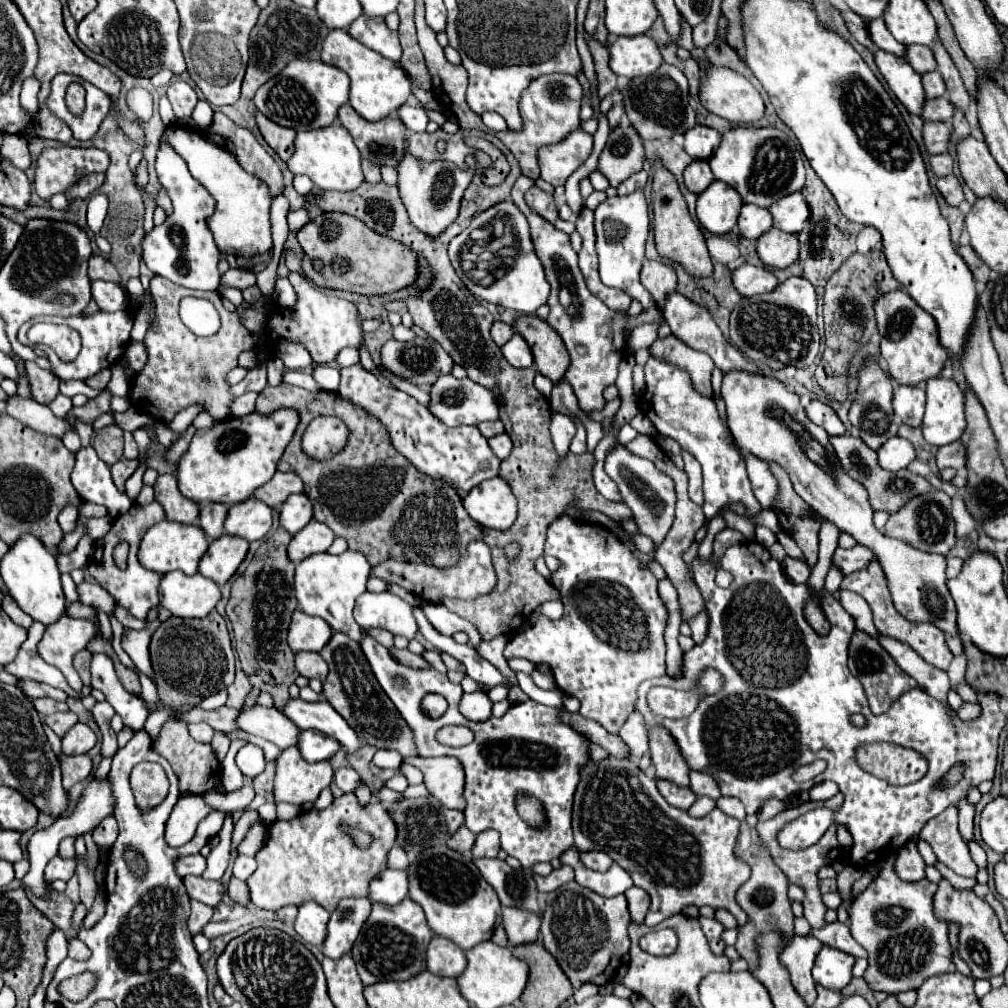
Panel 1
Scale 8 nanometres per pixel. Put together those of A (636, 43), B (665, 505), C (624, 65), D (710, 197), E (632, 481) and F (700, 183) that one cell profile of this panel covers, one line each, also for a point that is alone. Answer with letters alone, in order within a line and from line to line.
A C
B E
D
F

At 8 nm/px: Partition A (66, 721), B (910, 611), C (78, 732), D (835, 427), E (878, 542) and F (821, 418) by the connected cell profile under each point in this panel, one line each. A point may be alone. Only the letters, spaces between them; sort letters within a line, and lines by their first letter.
A
B E
C
D F

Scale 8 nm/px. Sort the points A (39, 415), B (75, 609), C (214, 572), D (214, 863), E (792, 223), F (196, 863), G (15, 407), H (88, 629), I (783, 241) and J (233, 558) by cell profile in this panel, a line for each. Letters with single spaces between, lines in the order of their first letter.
A G
B
C J
D
E
F
H
I

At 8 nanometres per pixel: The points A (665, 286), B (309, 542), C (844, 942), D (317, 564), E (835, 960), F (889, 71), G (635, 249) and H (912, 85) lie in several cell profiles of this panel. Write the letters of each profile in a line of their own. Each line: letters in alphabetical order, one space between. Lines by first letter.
A
B
C
D
E
F H
G

